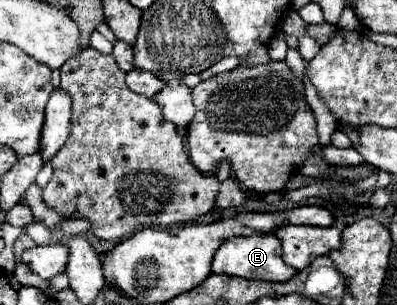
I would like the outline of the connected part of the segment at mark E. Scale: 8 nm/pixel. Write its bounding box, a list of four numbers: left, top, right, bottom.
[211,234,297,282]

